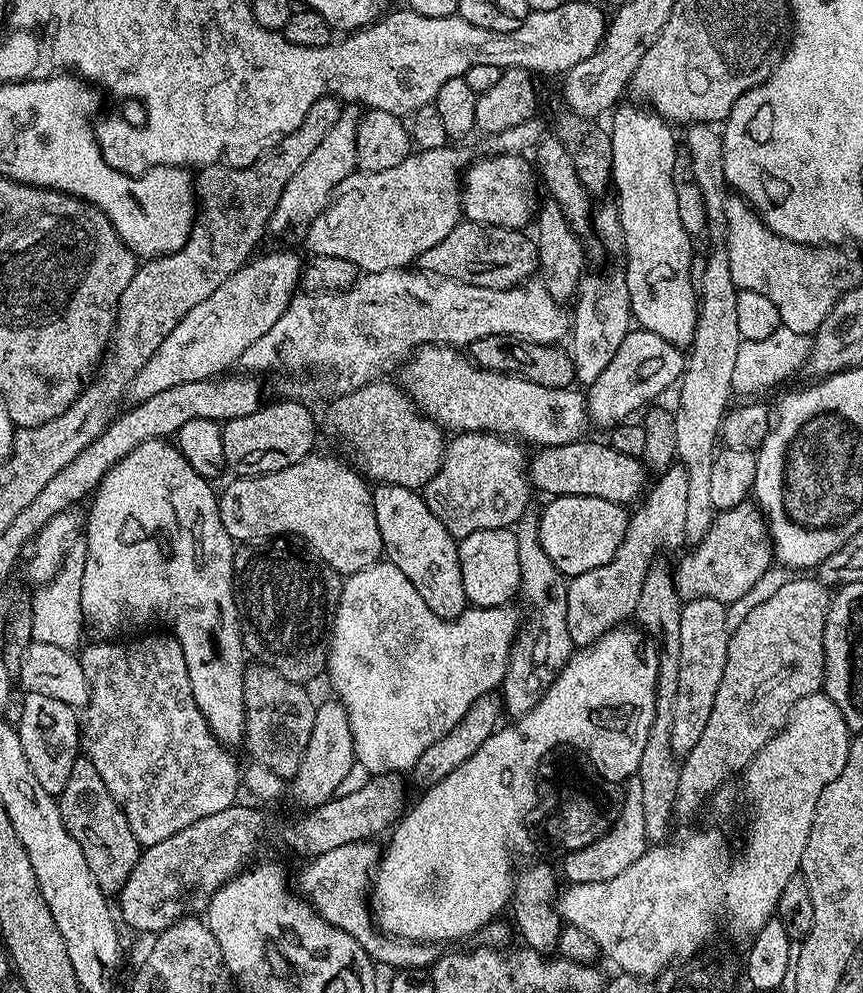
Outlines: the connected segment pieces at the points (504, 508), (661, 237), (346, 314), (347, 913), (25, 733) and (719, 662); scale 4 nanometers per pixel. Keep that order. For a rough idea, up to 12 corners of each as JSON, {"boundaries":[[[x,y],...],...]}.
{"boundaries":[[[447,441],[422,495],[457,542],[512,528],[534,496],[525,445]],[[611,113],[632,319],[684,350],[694,240],[678,219],[673,125]],[[411,267],[297,294],[238,361],[345,396],[423,344],[556,344],[572,316],[529,278]],[[359,840],[313,856],[299,891],[376,964],[427,969],[437,945],[374,923],[381,845]],[[30,692],[15,725],[42,790],[58,798],[82,752],[77,709]],[[727,607],[680,610],[670,746],[686,757],[726,670]]]}

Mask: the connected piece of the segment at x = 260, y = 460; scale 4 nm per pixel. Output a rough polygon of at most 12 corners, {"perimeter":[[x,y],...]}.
{"perimeter":[[296,400],[223,425],[237,477],[302,462],[318,420]]}

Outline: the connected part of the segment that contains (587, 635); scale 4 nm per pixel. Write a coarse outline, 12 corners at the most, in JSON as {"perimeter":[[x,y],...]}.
{"perimeter":[[663,469],[606,566],[568,580],[566,630],[592,644],[635,613],[685,543],[688,471]]}

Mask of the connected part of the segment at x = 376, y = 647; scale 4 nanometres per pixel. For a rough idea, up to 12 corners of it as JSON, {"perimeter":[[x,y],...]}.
{"perimeter":[[347,577],[326,677],[356,762],[404,774],[503,685],[521,613],[438,618]]}

